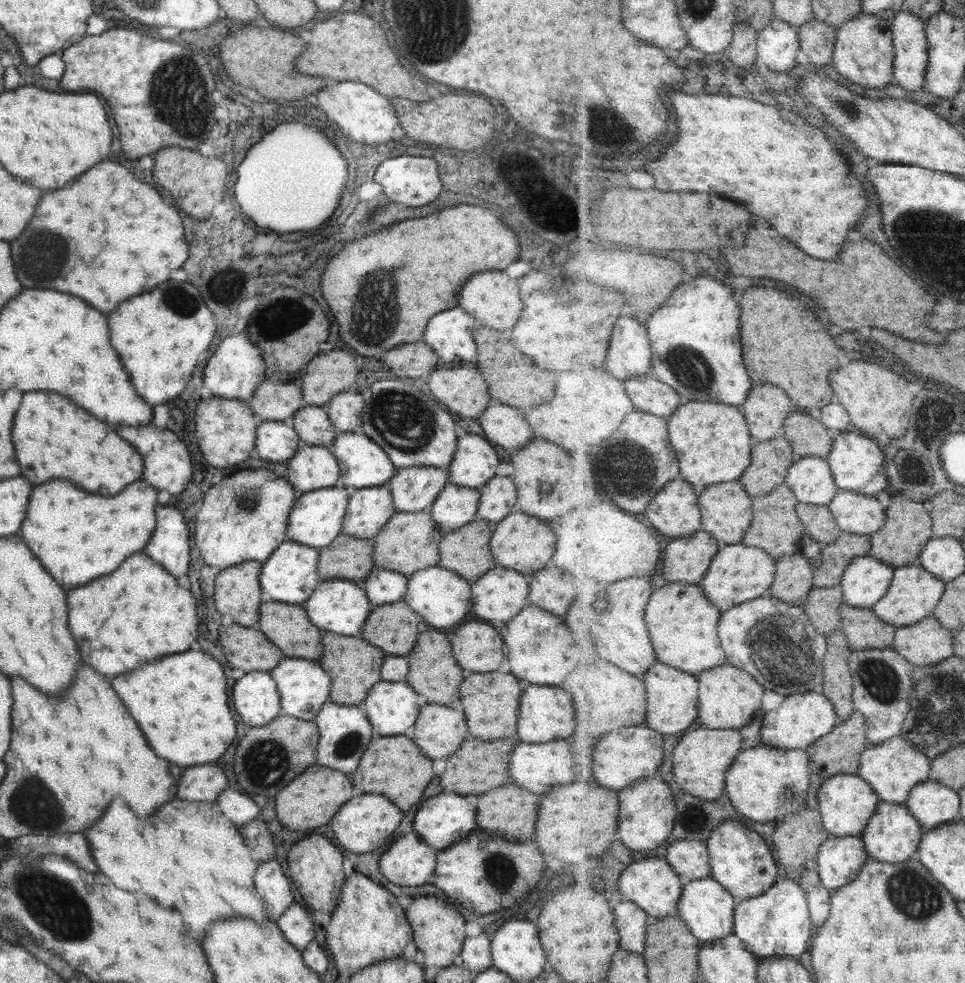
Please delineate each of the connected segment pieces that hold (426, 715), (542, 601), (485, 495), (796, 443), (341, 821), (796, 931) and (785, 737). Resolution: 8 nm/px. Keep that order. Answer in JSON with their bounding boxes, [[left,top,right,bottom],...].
[[413,704,467,758],[527,568,573,616],[476,475,515,525],[782,410,834,459],[328,794,401,854],[734,875,813,957],[760,691,839,749]]

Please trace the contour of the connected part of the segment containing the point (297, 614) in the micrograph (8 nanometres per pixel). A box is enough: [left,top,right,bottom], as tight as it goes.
[257,598,322,660]

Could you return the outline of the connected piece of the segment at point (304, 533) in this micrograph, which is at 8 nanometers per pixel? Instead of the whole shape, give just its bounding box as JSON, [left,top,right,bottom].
[284,485,350,550]

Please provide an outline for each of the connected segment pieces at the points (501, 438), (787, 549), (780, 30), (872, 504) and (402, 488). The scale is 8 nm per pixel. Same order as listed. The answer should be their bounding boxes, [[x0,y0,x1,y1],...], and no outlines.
[[479,404,531,450],[743,483,806,559],[757,18,801,72],[828,489,887,536],[385,465,447,513]]

